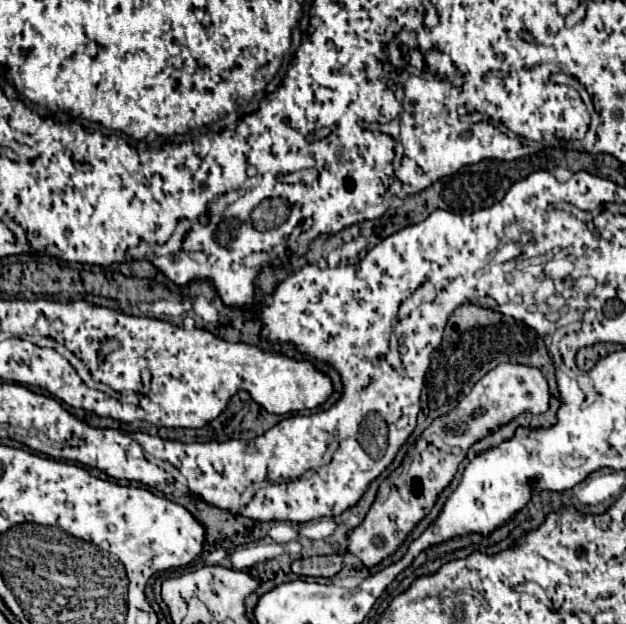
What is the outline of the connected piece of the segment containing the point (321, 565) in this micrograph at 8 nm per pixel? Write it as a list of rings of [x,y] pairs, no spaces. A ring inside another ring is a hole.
[[[332,554],[332,556],[312,556],[310,560],[296,560],[292,564],[292,570],[298,576],[324,576],[324,578],[332,578],[334,574],[338,574],[342,568],[342,556],[340,554]]]

